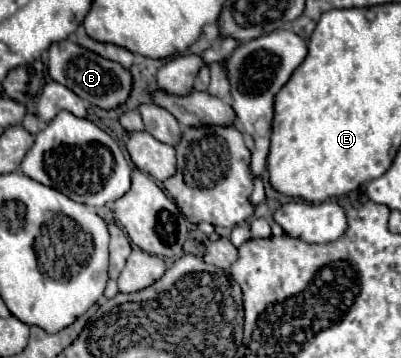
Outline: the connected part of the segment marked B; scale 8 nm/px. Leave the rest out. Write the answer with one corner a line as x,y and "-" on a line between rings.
62,41
62,43
54,43
50,47
50,57
48,57
48,73
54,81
58,81
60,85
72,89
80,99
100,107
100,109
116,109
122,103
126,103
126,99
132,93
132,73
128,69
124,69
120,63
108,61
104,57
94,55
92,51
86,51
84,47
72,43
72,41

